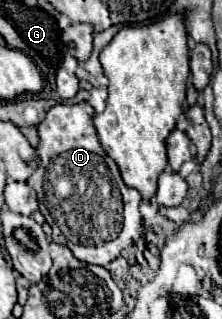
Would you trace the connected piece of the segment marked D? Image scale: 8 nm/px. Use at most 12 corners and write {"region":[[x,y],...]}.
{"region":[[87,101],[55,105],[29,177],[51,239],[107,265],[143,231],[141,195]]}

